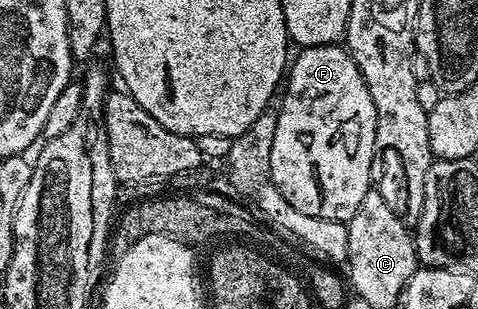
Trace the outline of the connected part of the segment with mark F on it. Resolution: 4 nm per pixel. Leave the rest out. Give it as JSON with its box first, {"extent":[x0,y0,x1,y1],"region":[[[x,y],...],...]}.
{"extent":[270,44,378,223],"region":[[[343,44],[310,45],[299,52],[286,73],[278,131],[274,131],[274,151],[270,151],[270,181],[278,187],[278,191],[282,191],[282,195],[286,195],[286,200],[293,207],[298,207],[298,211],[303,211],[305,215],[346,223],[354,211],[358,211],[358,203],[362,203],[373,184],[372,160],[378,156],[374,99],[370,99],[362,71],[358,71]]]}

